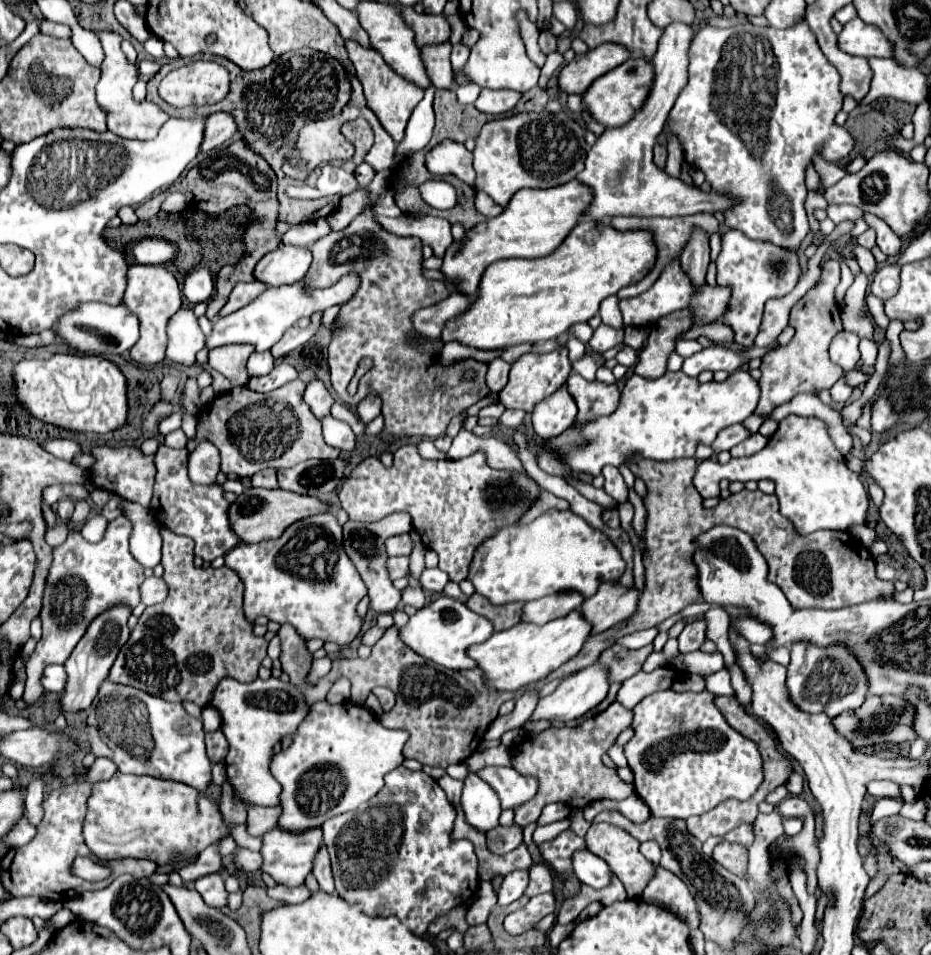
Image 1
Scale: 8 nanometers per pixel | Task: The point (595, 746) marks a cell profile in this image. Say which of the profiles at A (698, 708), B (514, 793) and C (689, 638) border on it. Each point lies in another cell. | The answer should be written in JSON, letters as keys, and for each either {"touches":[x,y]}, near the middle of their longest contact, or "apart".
{"A":{"touches":[632,717]},"B":{"touches":[526,775]},"C":"apart"}

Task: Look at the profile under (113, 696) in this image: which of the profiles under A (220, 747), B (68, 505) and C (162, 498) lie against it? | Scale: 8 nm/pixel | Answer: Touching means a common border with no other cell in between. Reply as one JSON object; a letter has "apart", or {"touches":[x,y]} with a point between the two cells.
{"A":{"touches":[206,751]},"B":"apart","C":"apart"}

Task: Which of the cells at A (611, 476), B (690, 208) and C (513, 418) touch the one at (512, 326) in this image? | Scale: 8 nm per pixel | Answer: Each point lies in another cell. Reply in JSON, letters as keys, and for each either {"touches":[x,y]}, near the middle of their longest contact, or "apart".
{"A":"apart","B":{"touches":[593,220]},"C":"apart"}

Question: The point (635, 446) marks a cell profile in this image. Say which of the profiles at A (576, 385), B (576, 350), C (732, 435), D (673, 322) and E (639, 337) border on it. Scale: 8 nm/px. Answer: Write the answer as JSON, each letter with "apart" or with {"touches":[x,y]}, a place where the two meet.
{"A":{"touches":[602,415]},"B":"apart","C":{"touches":[724,428]},"D":{"touches":[648,377]},"E":"apart"}

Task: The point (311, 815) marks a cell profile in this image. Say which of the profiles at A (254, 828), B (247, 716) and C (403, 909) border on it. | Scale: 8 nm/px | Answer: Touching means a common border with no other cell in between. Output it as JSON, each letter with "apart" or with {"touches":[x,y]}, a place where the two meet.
{"A":{"touches":[278,815]},"B":{"touches":[275,778]},"C":{"touches":[365,802]}}

